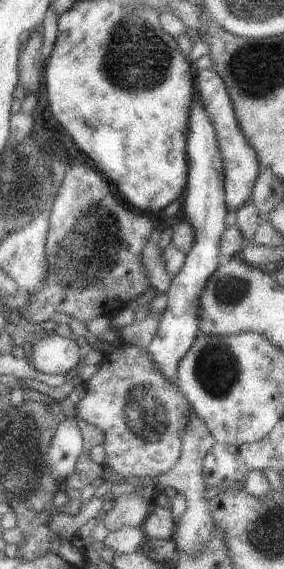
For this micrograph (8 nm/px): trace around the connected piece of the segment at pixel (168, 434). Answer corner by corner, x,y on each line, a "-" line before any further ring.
122,343
115,346
113,351
103,356
100,367
85,384
85,395
76,403
77,421
86,421
94,427
98,427
105,434
103,447
105,451
104,468
114,470
121,482
138,483
141,479
151,477
156,479
166,473
178,463
182,453
182,439
180,433
190,423
190,413
193,409
188,399
172,385
152,363
150,353
145,347
134,347

